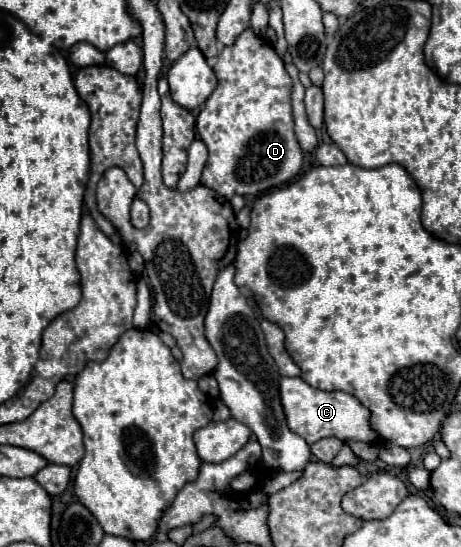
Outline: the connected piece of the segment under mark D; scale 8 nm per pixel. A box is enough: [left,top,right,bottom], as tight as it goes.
[197,30,303,198]

